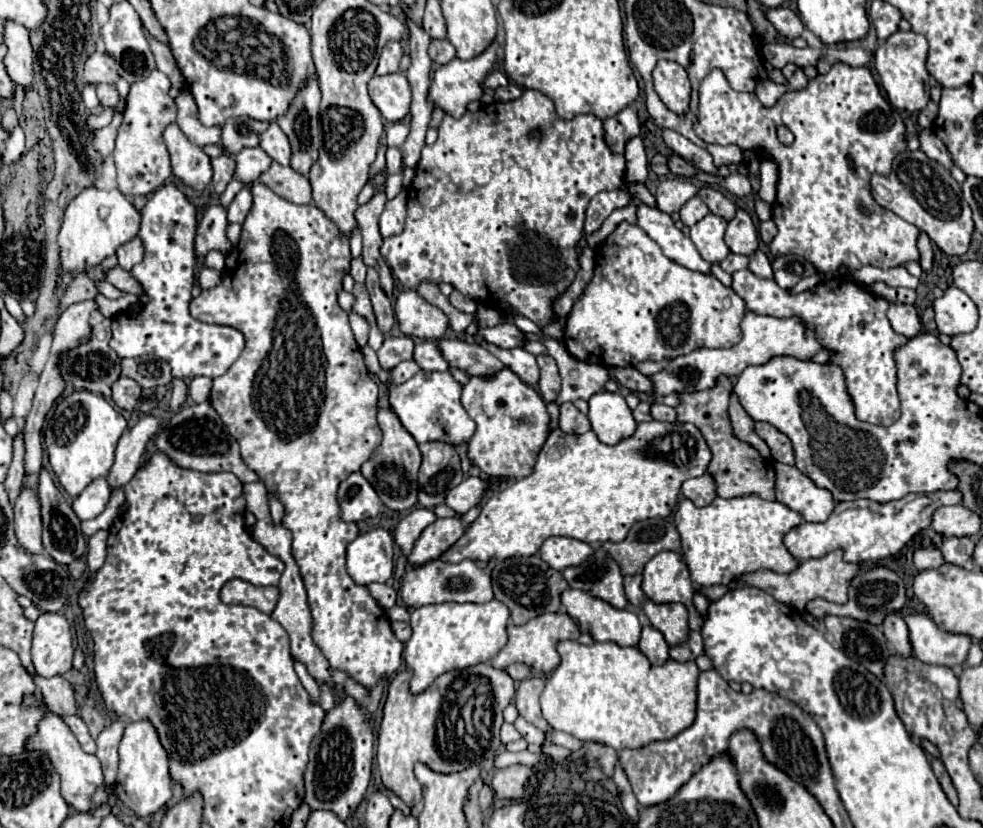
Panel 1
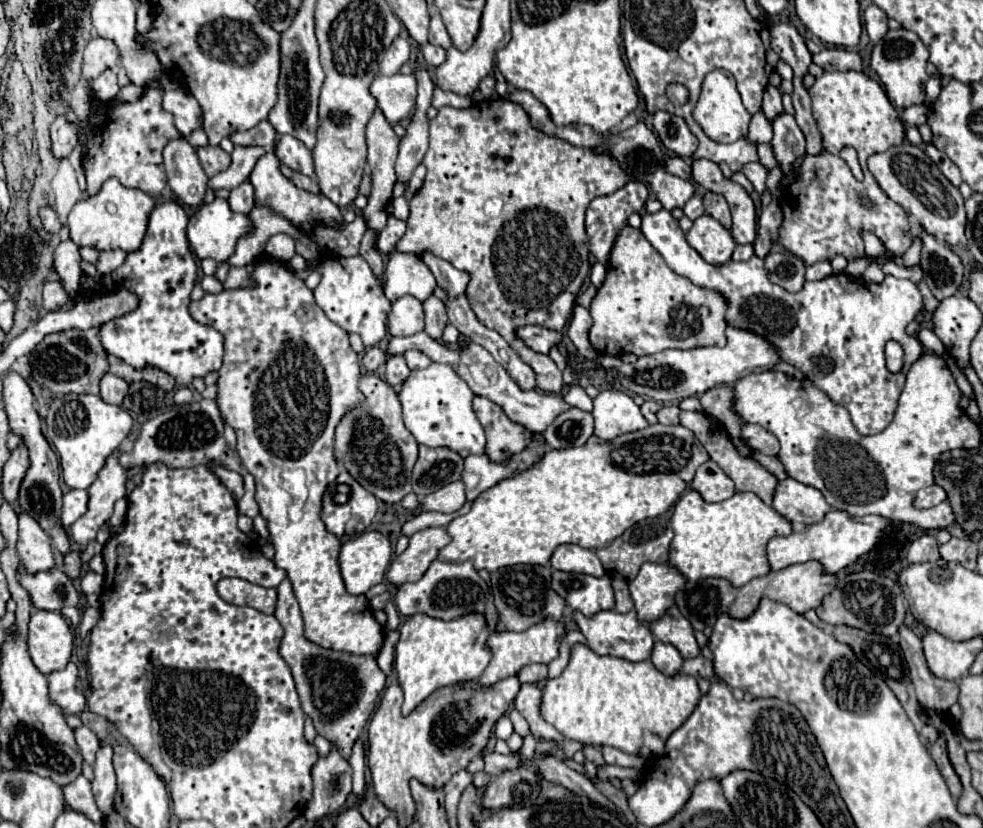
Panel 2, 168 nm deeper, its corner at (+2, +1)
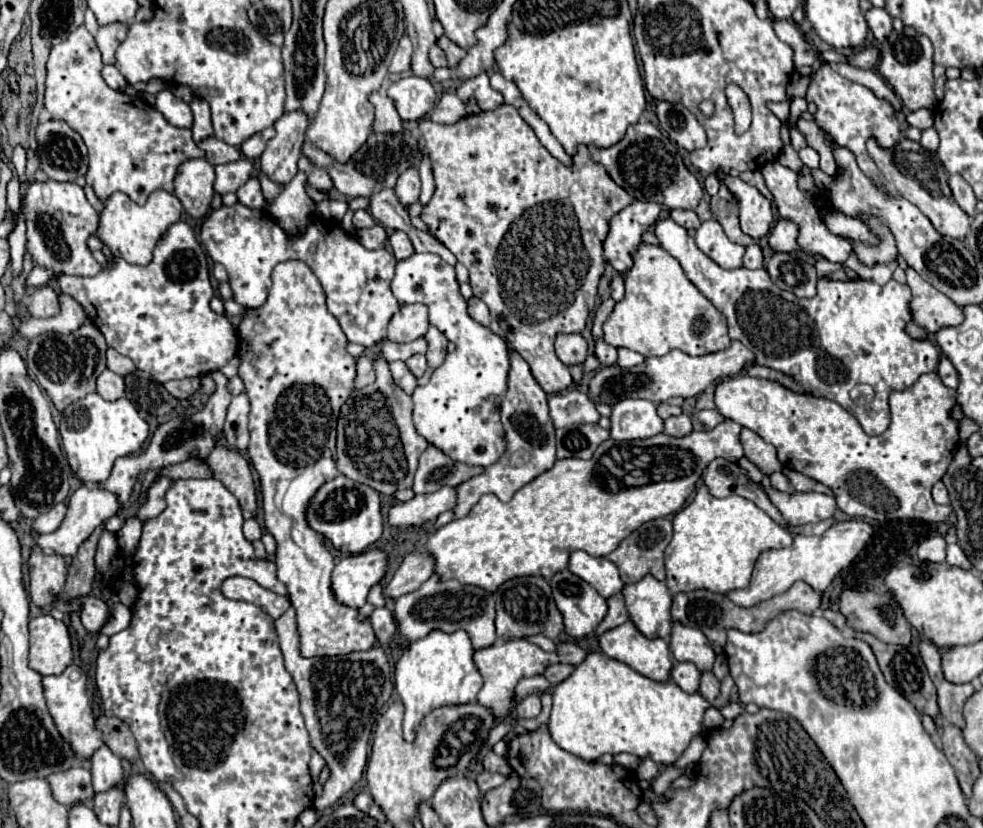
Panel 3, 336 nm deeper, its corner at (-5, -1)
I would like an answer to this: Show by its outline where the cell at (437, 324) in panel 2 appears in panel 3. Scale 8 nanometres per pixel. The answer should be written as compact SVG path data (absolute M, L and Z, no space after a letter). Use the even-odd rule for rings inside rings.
M430 327L428 333L424 335L426 343L428 343L428 351L426 351L426 361L428 361L428 371L418 379L418 385L424 385L428 383L432 371L436 367L440 367L440 363L444 363L444 357L446 357L446 343L448 339L436 329L436 327Z

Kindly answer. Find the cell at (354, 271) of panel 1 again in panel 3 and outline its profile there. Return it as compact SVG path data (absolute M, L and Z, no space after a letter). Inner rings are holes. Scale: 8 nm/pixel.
M358 209L356 213L354 213L354 227L356 229L364 229L364 227L372 227L376 221L372 219L372 215L366 211L366 209Z

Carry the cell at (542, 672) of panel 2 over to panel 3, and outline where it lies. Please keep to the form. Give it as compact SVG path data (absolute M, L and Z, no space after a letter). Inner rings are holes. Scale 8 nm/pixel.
M556 663L556 665L550 665L546 671L544 671L544 677L552 683L552 685L558 685L562 683L564 679L568 679L568 675L574 671L572 665L568 663Z

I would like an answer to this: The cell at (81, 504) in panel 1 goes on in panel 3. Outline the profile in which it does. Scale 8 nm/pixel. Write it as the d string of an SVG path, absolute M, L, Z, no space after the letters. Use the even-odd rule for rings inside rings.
M60 503L60 505L56 505L56 507L52 507L52 511L48 511L48 513L40 515L40 517L36 517L30 527L32 527L32 531L34 531L36 535L52 533L52 531L58 529L58 525L62 523L64 515L66 515L66 505Z

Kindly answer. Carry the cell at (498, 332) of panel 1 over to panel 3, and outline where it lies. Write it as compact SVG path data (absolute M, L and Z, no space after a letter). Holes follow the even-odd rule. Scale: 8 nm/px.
M558 335L556 355L564 365L580 365L586 361L588 343L582 335Z

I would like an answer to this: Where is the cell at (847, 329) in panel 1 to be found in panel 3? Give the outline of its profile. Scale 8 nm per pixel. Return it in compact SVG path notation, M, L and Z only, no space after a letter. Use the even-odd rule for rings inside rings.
M668 217L668 219L660 219L660 221L656 223L656 227L654 227L654 233L656 233L658 241L660 241L660 247L662 247L664 251L668 251L668 253L682 265L686 277L688 277L688 279L702 291L702 295L706 295L706 297L716 305L716 309L728 319L728 335L730 335L730 339L740 341L744 347L748 347L748 349L754 353L754 361L752 361L750 365L746 365L746 367L764 365L764 367L770 367L770 369L776 369L776 371L782 371L782 373L790 375L794 381L798 381L798 383L804 387L806 393L810 393L810 395L814 395L814 397L832 399L832 401L840 403L848 413L852 413L852 415L858 419L858 423L862 425L862 429L864 429L868 435L882 435L882 433L888 429L888 425L890 425L888 395L890 395L892 391L904 391L904 389L908 389L920 375L936 371L936 367L938 367L938 363L940 363L940 353L938 353L938 349L936 349L930 341L916 341L916 339L912 339L912 337L904 331L906 323L912 319L912 313L910 313L910 309L908 309L908 303L910 303L910 289L908 289L908 285L896 283L894 279L888 281L884 287L882 287L882 285L876 285L876 283L872 283L872 281L864 281L864 279L856 279L856 281L828 281L828 279L820 279L820 281L818 281L818 293L816 293L816 297L812 297L812 299L798 299L796 295L792 295L792 291L782 291L782 289L778 289L778 287L772 283L772 279L770 279L770 275L768 275L766 269L754 269L754 271L752 271L752 269L746 269L746 267L738 267L738 269L726 271L726 269L722 269L720 265L712 263L712 259L708 259L708 255L704 255L704 253L696 247L694 239L686 233L686 229L680 227L676 221L672 221L670 217Z

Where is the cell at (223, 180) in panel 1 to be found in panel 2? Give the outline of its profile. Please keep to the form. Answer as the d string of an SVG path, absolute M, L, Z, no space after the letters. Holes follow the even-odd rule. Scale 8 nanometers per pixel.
M199 147L197 149L197 155L199 155L199 161L201 161L201 167L205 171L207 177L213 177L221 171L225 171L229 165L231 165L231 155L225 153L221 147Z

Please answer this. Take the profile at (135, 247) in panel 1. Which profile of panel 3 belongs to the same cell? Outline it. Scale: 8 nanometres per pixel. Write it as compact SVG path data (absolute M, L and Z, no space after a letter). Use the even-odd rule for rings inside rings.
M28 181L26 193L22 195L22 211L26 217L26 251L34 265L52 269L54 281L60 275L96 275L100 263L88 245L87 239L94 235L100 215L88 203L82 187L76 183L58 181Z

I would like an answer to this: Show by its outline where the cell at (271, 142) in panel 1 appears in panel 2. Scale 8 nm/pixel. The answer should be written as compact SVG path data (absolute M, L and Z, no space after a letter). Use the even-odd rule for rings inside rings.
M277 135L275 153L277 153L277 157L281 157L281 163L291 167L293 171L315 177L311 151L299 139L295 139L293 135Z

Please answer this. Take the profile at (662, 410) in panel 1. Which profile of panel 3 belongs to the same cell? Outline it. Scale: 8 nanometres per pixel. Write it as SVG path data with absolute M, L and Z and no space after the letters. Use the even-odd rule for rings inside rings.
M678 415L678 417L668 417L664 421L664 433L670 437L684 437L688 433L692 433L692 423L688 415Z

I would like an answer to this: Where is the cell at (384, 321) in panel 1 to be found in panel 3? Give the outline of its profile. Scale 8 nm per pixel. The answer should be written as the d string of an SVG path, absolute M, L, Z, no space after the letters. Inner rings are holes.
M374 225L374 227L366 227L366 229L358 229L356 231L358 241L366 247L366 249L378 249L386 243L386 231L382 225Z

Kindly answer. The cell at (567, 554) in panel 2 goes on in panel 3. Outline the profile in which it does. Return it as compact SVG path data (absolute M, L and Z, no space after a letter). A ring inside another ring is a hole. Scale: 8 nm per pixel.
M576 551L570 555L568 569L586 583L590 583L604 599L618 595L624 587L616 565L606 557L592 557L584 551Z

